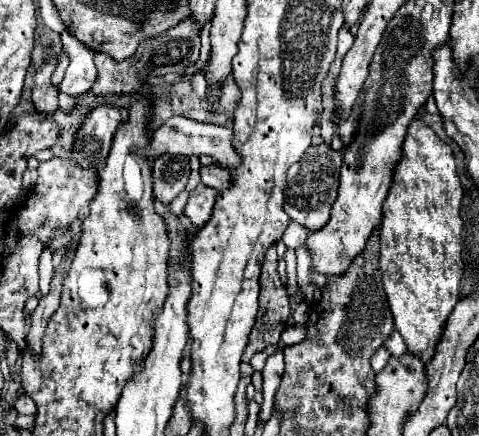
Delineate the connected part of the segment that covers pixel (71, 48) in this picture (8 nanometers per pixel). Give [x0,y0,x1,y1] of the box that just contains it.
[60,30,96,96]

